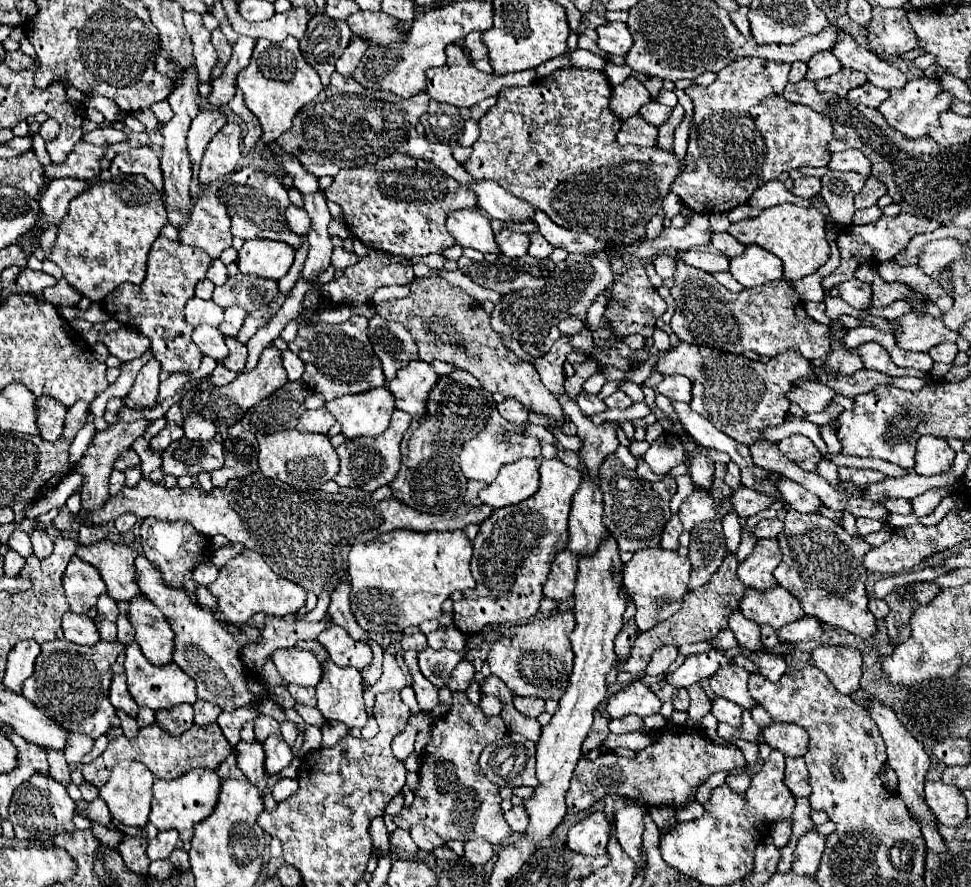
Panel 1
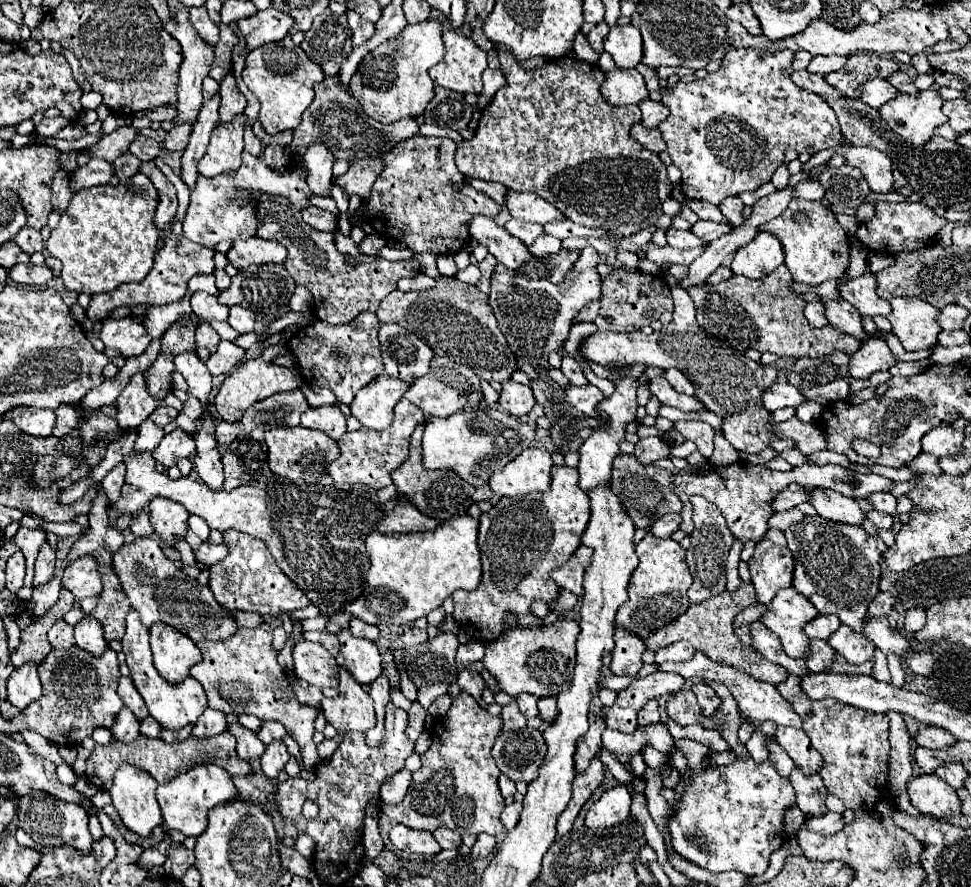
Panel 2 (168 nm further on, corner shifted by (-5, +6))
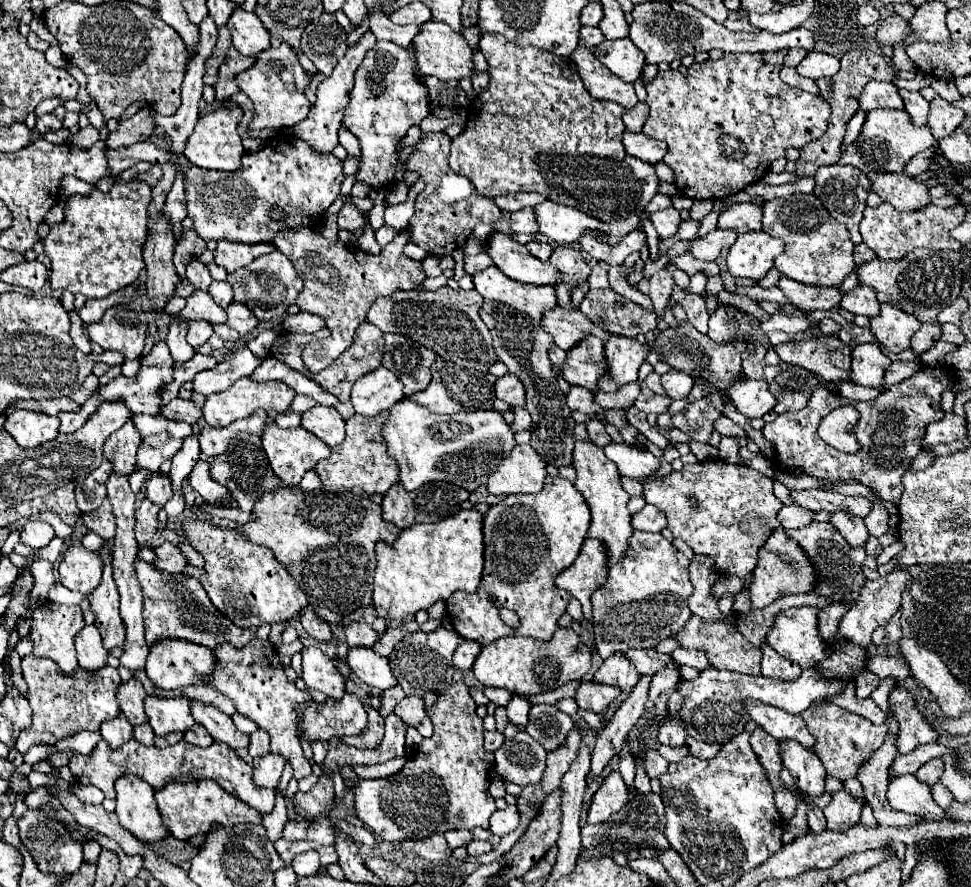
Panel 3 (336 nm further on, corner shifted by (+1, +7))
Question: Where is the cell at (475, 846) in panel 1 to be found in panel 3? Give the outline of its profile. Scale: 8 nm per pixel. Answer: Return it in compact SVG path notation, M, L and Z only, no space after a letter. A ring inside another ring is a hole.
M472 840L466 848L468 848L468 854L470 856L480 856L484 852L490 852L492 850L492 844L488 840Z

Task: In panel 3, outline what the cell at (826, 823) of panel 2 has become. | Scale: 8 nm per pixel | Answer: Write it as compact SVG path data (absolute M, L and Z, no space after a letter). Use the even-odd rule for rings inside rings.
M840 790L832 794L832 802L824 808L826 816L826 828L832 832L846 832L854 824L860 822L860 810L862 810L862 800L854 800L848 792Z

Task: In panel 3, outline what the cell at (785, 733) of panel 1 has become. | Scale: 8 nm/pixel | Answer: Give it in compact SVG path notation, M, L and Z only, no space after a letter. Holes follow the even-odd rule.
M788 740L788 744L780 744L780 758L784 768L794 776L800 792L808 796L820 796L824 792L826 772L816 754L808 748L800 748L800 744Z

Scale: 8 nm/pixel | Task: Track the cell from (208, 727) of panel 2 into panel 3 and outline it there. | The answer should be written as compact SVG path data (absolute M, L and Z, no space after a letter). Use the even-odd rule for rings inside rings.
M194 724L188 732L184 732L184 740L190 742L190 744L196 744L196 746L202 746L202 748L206 748L206 746L210 746L214 742L212 736L208 734L208 730L204 726L200 726L200 724Z

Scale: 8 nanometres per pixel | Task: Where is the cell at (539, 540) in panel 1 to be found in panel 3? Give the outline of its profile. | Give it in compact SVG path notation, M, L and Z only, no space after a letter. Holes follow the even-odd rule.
M546 476L544 490L538 494L508 494L502 502L490 506L482 524L484 576L480 588L474 594L454 592L446 600L454 630L482 646L502 636L550 640L570 598L568 592L556 588L554 578L576 560L588 526L590 510L586 500L562 476ZM500 608L510 608L520 616L516 630L500 620Z

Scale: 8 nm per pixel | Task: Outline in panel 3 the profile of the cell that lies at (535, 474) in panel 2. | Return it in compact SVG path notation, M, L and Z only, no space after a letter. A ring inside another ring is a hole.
M528 444L514 446L510 456L502 460L498 470L488 480L488 492L496 496L506 494L534 494L544 488L546 462Z

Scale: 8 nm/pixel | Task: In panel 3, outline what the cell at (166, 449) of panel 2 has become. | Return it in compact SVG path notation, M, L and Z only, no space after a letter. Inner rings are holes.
M160 432L154 436L146 436L138 448L136 460L138 468L146 468L156 472L164 460L170 460L182 448L182 440L170 436L168 432Z

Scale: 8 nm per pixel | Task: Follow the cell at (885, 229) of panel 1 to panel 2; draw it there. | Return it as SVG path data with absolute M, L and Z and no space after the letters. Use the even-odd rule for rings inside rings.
M880 201L876 205L876 215L858 227L856 237L858 239L868 239L871 242L870 252L883 253L885 251L890 255L902 253L902 251L916 251L924 249L932 243L936 233L946 225L944 217L938 217L930 207L924 203L884 203Z

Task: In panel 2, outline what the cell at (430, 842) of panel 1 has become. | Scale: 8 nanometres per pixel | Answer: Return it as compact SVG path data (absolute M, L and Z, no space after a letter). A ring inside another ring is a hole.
M446 827L436 829L434 837L438 843L442 843L442 849L458 849L462 845L462 837L456 831L450 831Z

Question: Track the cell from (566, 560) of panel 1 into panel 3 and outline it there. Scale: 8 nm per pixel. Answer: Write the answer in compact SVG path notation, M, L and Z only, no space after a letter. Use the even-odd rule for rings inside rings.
M586 538L582 544L582 550L578 554L578 560L568 566L560 576L556 578L556 586L562 590L568 590L582 606L584 622L592 627L592 604L590 596L592 592L602 586L606 580L606 556L602 542L596 538Z

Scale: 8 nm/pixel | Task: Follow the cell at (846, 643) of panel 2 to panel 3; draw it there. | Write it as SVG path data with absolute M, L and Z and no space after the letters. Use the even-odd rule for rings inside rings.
M902 568L902 570L890 572L890 574L882 576L882 578L868 580L868 584L864 586L864 590L862 590L862 594L860 594L860 600L858 600L858 602L848 610L848 614L840 620L840 624L838 624L838 634L840 634L844 640L848 640L848 642L852 642L852 644L856 644L856 646L860 646L860 648L868 648L868 646L870 646L870 634L872 634L878 626L886 624L886 622L898 612L898 608L900 608L900 596L902 596L902 592L904 592L904 588L906 588L908 576L910 576L910 574Z

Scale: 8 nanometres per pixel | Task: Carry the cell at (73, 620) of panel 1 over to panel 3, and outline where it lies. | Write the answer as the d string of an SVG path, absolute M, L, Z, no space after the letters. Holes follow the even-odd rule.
M94 624L84 626L76 634L74 646L76 646L76 652L78 652L80 668L84 668L84 670L98 670L98 668L106 666L110 652L102 646L100 632L98 632L98 628Z

